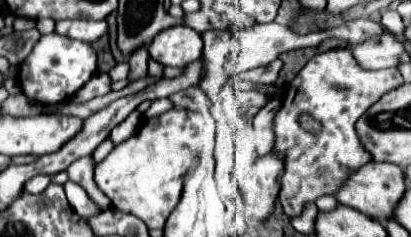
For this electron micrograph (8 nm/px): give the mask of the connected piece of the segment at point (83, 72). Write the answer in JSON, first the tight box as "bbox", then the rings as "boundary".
{"bbox":[18,33,98,105],"boundary":[[[50,33],[44,35],[40,43],[34,45],[32,53],[20,65],[18,83],[28,99],[42,105],[54,105],[70,99],[80,87],[84,87],[90,81],[96,69],[98,69],[98,53],[92,45]]]}

